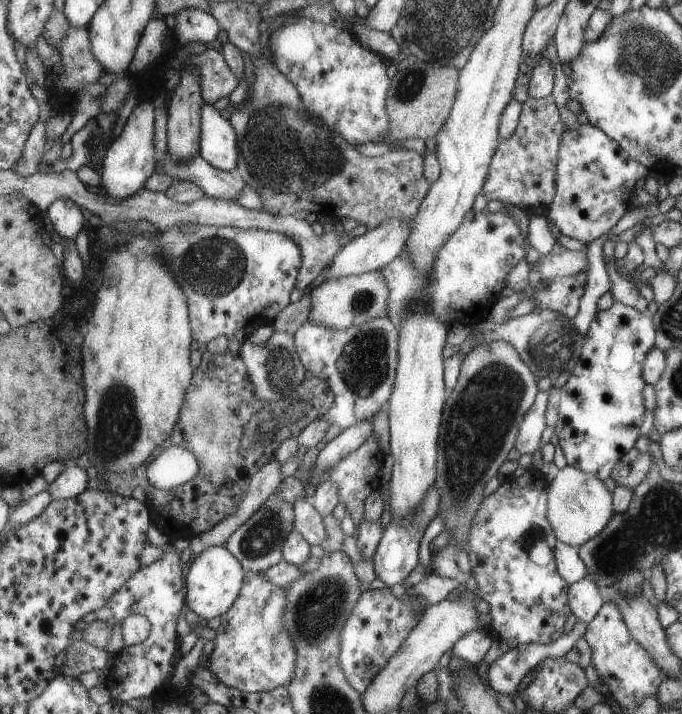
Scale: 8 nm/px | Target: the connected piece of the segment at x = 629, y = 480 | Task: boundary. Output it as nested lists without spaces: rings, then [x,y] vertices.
[[[631,449],[614,466],[610,477],[616,482],[616,486],[633,490],[649,472],[651,465],[655,463],[649,452],[642,453]]]

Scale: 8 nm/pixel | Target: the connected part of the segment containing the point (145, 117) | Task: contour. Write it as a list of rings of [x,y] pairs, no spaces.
[[[139,101],[125,120],[123,129],[107,147],[101,166],[100,186],[105,195],[121,200],[143,189],[145,180],[154,172],[153,108],[150,102]]]

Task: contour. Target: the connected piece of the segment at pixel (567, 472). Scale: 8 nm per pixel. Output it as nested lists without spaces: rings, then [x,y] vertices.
[[[572,466],[560,468],[546,489],[547,518],[557,541],[572,547],[580,547],[593,538],[609,522],[612,509],[612,494],[603,486],[602,479],[580,471]]]

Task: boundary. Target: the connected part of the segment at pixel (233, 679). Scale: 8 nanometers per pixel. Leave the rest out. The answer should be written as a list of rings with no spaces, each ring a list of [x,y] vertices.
[[[246,571],[234,604],[220,616],[209,670],[225,686],[242,693],[258,693],[285,685],[293,677],[295,651],[282,623],[285,588],[275,586],[256,572]]]

